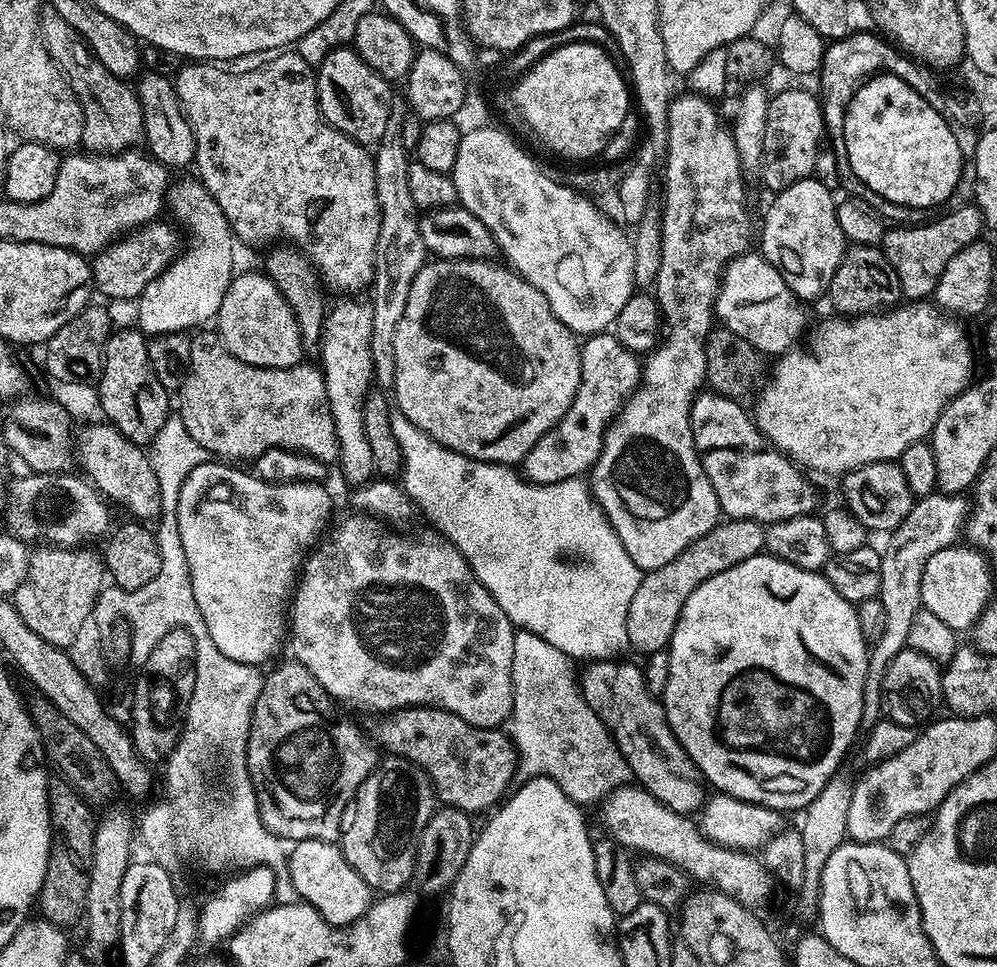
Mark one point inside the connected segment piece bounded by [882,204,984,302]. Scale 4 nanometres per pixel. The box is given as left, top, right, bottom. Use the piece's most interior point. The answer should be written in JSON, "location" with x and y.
{"location":[919,253]}

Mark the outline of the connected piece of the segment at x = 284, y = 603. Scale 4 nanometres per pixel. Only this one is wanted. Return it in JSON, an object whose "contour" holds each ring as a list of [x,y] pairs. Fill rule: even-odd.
{"contour":[[[209,462],[198,466],[198,470],[190,470],[180,491],[176,507],[178,534],[182,538],[182,550],[186,550],[186,562],[190,570],[194,602],[198,602],[198,610],[206,622],[206,630],[210,630],[210,638],[214,638],[214,646],[218,646],[218,650],[222,650],[226,658],[234,658],[234,662],[264,666],[264,663],[279,650],[280,643],[283,640],[285,643],[286,629],[290,624],[290,597],[298,583],[298,573],[303,569],[305,560],[317,547],[318,541],[329,527],[328,519],[332,516],[332,496],[323,488],[325,485],[320,482],[299,480],[293,484],[271,484],[258,479],[251,471],[243,472],[240,468],[243,467],[233,466],[228,462]]]}

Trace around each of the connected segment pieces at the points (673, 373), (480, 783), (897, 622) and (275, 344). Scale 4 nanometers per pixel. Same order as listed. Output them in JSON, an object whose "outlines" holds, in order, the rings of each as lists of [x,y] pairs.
{"outlines":[[[[695,94],[687,95],[678,98],[676,96],[671,101],[668,112],[666,163],[663,165],[663,168],[665,167],[664,200],[662,199],[662,215],[660,218],[660,225],[662,226],[662,262],[658,266],[658,278],[654,285],[654,295],[657,304],[660,305],[662,317],[662,339],[657,347],[647,353],[646,359],[642,364],[639,383],[633,389],[631,395],[625,399],[623,407],[617,412],[616,417],[612,419],[608,429],[604,431],[604,448],[598,454],[596,465],[594,465],[590,473],[592,499],[604,512],[604,517],[610,522],[614,534],[618,534],[622,546],[626,546],[626,554],[630,554],[630,558],[634,558],[634,562],[639,566],[641,573],[644,574],[654,572],[660,567],[666,566],[668,562],[672,562],[691,543],[701,538],[702,535],[706,535],[711,528],[722,520],[720,503],[714,494],[714,486],[710,486],[710,478],[706,478],[706,474],[700,465],[700,456],[696,453],[696,447],[694,446],[694,438],[692,437],[692,404],[696,401],[698,393],[706,384],[704,379],[706,374],[704,343],[708,333],[714,327],[714,307],[716,295],[720,289],[720,277],[723,275],[725,268],[728,267],[728,262],[732,257],[745,255],[749,251],[748,239],[751,236],[753,239],[754,236],[754,228],[752,232],[752,224],[748,221],[748,196],[744,193],[744,179],[746,179],[746,176],[741,169],[738,150],[735,142],[732,141],[731,131],[725,125],[724,128],[720,125],[720,116],[716,113],[715,106],[712,105],[715,103],[709,97]]],[[[398,708],[390,717],[390,724],[380,728],[383,742],[392,748],[393,757],[409,760],[417,764],[432,780],[433,789],[441,805],[457,808],[469,814],[477,814],[483,808],[497,807],[496,799],[504,792],[504,787],[514,776],[517,762],[512,741],[503,731],[495,728],[476,728],[470,722],[458,718],[441,708]]],[[[939,490],[930,496],[919,497],[913,503],[910,514],[902,518],[902,522],[887,537],[888,545],[882,548],[880,561],[882,562],[882,586],[878,599],[882,602],[882,610],[886,610],[886,630],[871,645],[868,653],[868,665],[866,666],[866,678],[864,679],[864,693],[862,694],[862,716],[860,718],[861,729],[869,730],[882,718],[882,713],[886,708],[886,693],[884,691],[884,679],[886,670],[894,658],[908,647],[910,638],[910,626],[914,619],[914,614],[922,606],[920,603],[920,586],[922,584],[922,570],[926,570],[926,562],[938,554],[938,550],[946,550],[957,543],[956,535],[961,535],[962,527],[965,525],[966,517],[970,511],[969,501],[964,501],[965,497],[960,494],[945,494]]],[[[263,271],[244,272],[241,276],[239,273],[233,279],[226,290],[226,298],[222,298],[214,324],[230,354],[234,354],[234,358],[242,358],[242,362],[250,366],[292,368],[305,359],[298,322],[278,286],[274,286]]]]}

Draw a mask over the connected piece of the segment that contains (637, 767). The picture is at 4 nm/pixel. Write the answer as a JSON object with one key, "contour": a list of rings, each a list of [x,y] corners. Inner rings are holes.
{"contour":[[[623,659],[597,660],[589,663],[588,668],[582,672],[582,691],[590,710],[598,714],[598,718],[608,727],[612,740],[618,746],[618,750],[626,758],[630,766],[635,783],[645,788],[658,802],[662,802],[670,810],[685,814],[696,814],[703,809],[706,803],[705,781],[700,775],[696,763],[688,757],[686,750],[678,742],[678,738],[672,732],[668,719],[664,716],[664,705],[657,697],[646,690],[644,673],[641,665],[623,664]]]}

